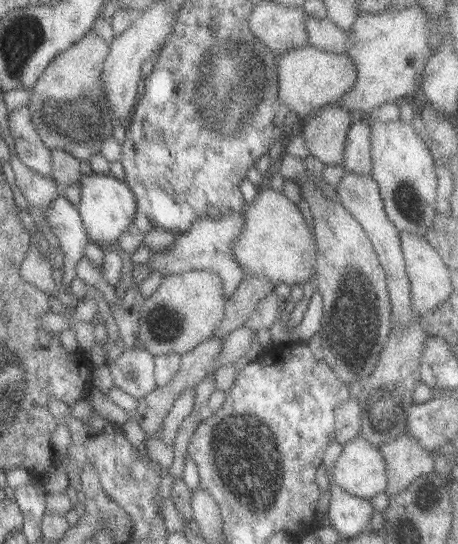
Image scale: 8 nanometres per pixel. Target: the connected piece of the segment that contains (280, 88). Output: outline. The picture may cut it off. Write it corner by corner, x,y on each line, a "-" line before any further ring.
308,44
276,56
274,72
277,77
277,98
289,114
300,121
325,105
336,104
355,82
353,63
346,53
323,52

